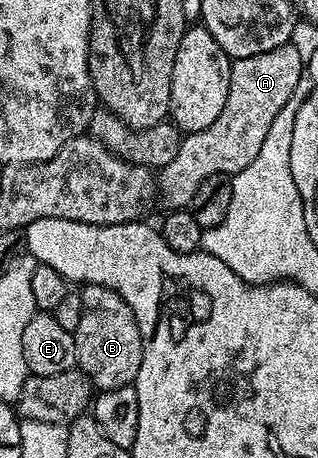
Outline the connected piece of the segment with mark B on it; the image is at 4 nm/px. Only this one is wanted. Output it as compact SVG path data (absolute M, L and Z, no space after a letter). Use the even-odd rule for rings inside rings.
M84 285L81 290L81 324L77 324L73 333L78 369L87 375L96 391L125 388L134 383L137 372L141 372L143 341L141 332L137 328L137 320L129 308L129 304L125 304L125 300L121 300L121 296L117 292L104 286Z

